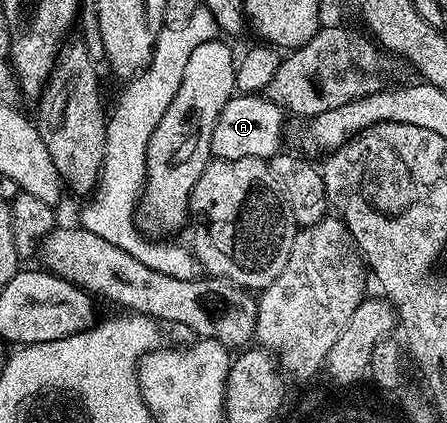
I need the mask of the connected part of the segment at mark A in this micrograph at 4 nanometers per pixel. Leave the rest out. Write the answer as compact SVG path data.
M238 93L223 104L215 132L211 140L211 155L217 160L239 160L240 158L270 159L282 153L281 137L285 134L285 118L282 107L267 96Z

